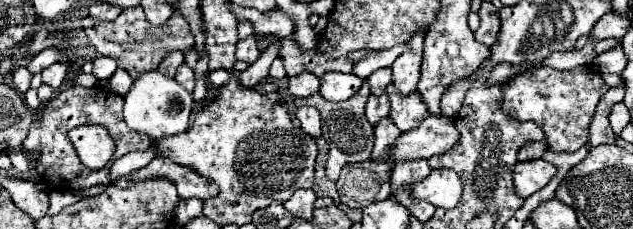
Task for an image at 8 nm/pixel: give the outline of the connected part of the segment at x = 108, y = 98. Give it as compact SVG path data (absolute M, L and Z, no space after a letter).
M95 85L91 89L69 87L65 91L59 91L57 97L47 101L47 105L41 111L41 117L31 123L29 135L23 141L25 151L29 151L29 153L39 151L37 173L39 173L41 181L53 191L79 193L79 191L87 191L87 189L91 189L95 185L107 185L109 183L111 163L105 165L103 169L97 169L97 171L91 171L91 169L83 167L83 163L79 163L79 157L77 157L69 137L67 137L67 133L73 127L85 125L85 119L87 119L87 123L101 123L113 135L115 145L117 145L115 159L125 155L125 153L131 153L131 151L143 151L143 149L147 149L151 145L151 139L147 135L137 135L137 133L127 129L127 125L123 121L123 97L119 97L111 89Z

